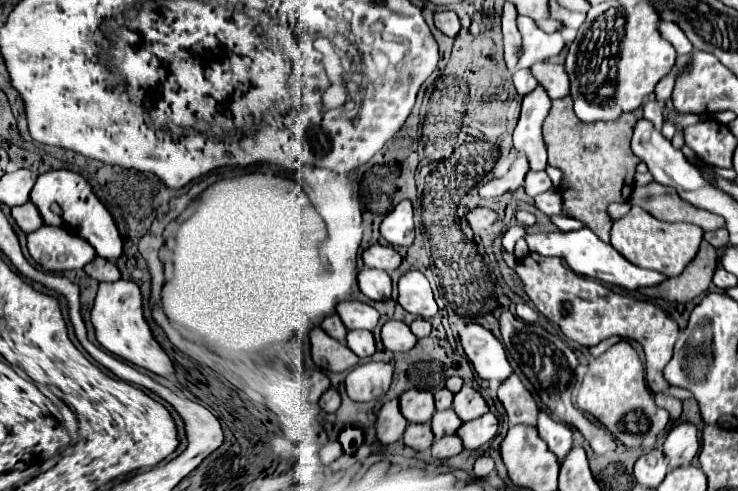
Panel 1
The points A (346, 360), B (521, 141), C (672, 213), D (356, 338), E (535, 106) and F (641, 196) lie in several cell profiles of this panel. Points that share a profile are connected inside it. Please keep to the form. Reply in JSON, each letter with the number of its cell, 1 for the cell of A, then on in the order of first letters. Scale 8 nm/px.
{"A":1,"B":2,"C":3,"D":4,"E":2,"F":3}

